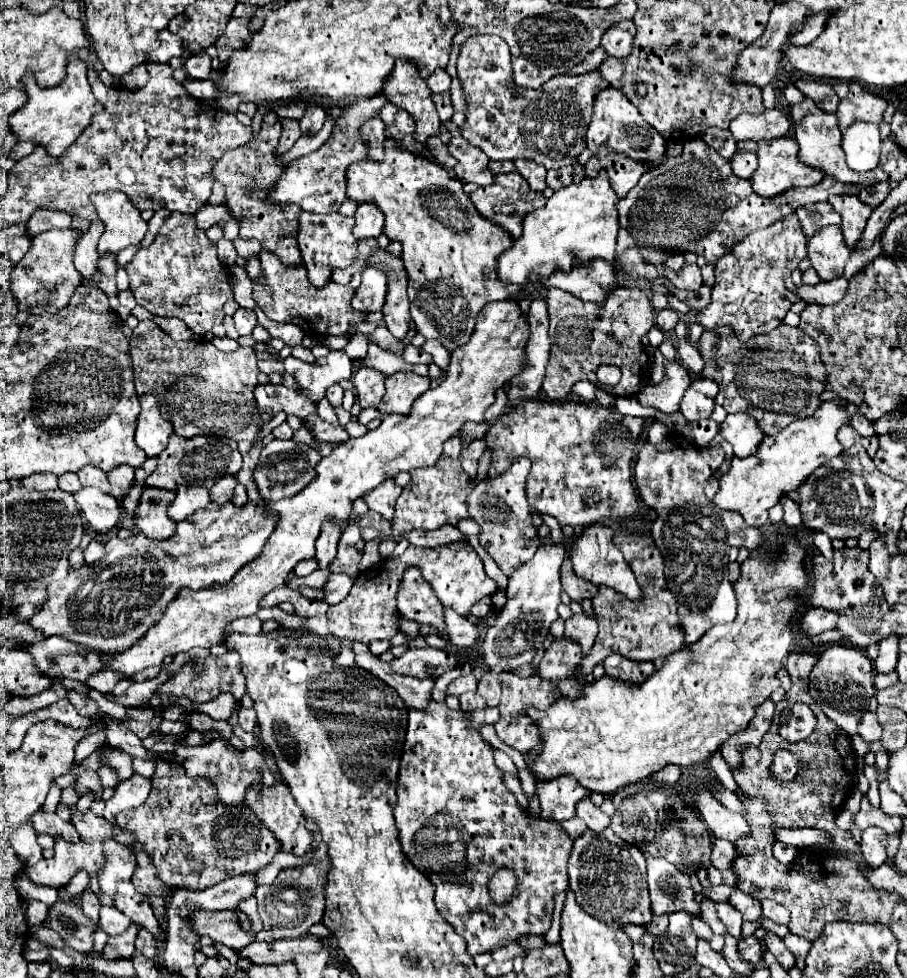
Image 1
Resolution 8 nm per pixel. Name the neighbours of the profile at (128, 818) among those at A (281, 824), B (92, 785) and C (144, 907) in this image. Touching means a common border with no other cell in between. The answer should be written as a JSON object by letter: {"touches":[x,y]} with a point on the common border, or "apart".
{"A":{"touches":[263,824]},"B":"apart","C":{"touches":[148,899]}}

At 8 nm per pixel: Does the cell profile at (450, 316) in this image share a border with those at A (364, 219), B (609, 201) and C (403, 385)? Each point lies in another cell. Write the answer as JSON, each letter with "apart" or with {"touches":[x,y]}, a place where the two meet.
{"A":{"touches":[379,211]},"B":{"touches":[501,280]},"C":"apart"}

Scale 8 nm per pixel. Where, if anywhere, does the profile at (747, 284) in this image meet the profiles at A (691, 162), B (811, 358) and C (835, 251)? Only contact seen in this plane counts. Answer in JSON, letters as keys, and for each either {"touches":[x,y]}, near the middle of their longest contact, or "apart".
{"A":{"touches":[750,233]},"B":{"touches":[737,337]},"C":{"touches":[806,247]}}

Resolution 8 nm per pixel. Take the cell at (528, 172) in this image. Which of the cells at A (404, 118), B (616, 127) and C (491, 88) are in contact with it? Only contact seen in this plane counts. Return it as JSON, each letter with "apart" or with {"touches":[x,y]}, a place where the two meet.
{"A":"apart","B":"apart","C":{"touches":[531,160]}}

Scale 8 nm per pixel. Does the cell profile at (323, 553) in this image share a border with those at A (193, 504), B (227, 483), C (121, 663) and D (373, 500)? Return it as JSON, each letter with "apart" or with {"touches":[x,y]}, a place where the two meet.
{"A":"apart","B":"apart","C":{"touches":[322,532]},"D":"apart"}

